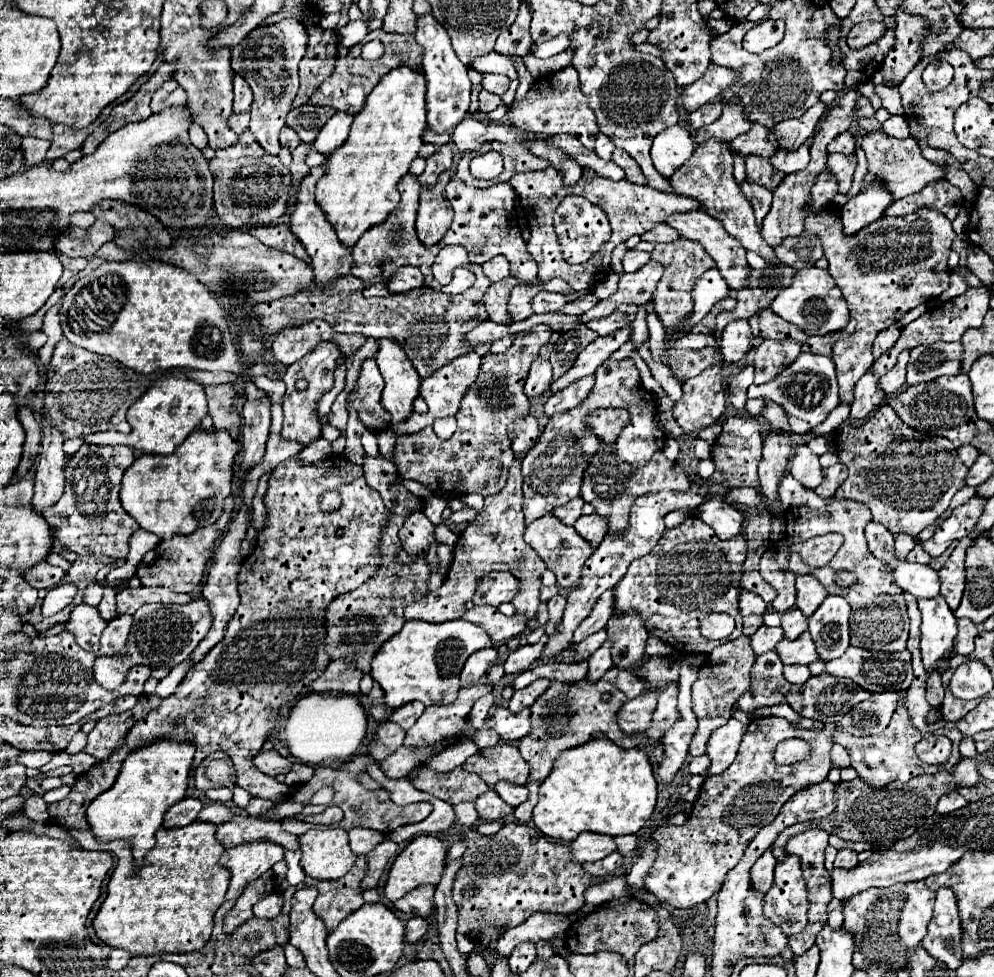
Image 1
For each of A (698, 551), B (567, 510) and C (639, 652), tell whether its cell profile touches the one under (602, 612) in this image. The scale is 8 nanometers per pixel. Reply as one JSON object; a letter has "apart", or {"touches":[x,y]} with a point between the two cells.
{"A":{"touches":[614,598]},"B":"apart","C":{"touches":[609,620]}}

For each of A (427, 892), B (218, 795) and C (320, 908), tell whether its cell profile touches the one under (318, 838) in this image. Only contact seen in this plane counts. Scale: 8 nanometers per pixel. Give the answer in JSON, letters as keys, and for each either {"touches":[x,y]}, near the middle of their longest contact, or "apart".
{"A":"apart","B":"apart","C":{"touches":[342,875]}}

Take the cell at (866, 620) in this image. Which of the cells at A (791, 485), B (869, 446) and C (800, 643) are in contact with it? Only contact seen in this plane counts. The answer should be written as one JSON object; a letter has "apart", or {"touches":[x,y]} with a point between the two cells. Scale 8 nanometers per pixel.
{"A":{"touches":[811,507]},"B":{"touches":[858,501]},"C":"apart"}

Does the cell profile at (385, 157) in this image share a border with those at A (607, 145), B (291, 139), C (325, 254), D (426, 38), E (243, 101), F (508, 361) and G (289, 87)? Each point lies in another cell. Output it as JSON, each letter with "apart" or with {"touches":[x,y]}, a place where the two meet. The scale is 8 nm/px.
{"A":"apart","B":"apart","C":{"touches":[324,211]},"D":{"touches":[425,96]},"E":"apart","F":"apart","G":"apart"}

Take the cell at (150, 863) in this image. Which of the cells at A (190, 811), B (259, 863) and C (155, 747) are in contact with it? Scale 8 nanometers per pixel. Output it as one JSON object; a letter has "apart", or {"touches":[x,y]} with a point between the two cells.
{"A":{"touches":[181,826]},"B":{"touches":[227,869]},"C":{"touches":[131,848]}}

